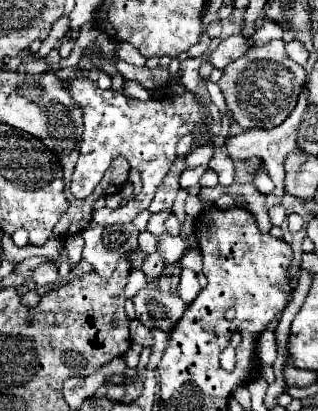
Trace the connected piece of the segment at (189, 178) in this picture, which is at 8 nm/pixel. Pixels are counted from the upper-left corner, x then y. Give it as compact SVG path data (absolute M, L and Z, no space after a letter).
M195 167L195 169L185 169L179 177L179 187L181 189L189 189L189 187L197 187L201 175L207 171L207 167Z

